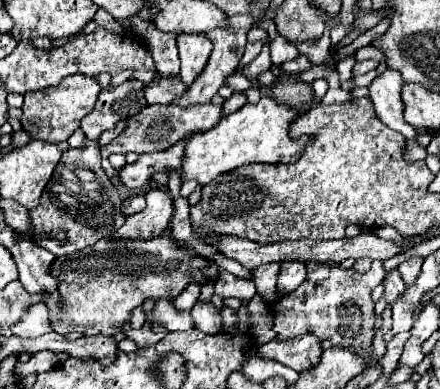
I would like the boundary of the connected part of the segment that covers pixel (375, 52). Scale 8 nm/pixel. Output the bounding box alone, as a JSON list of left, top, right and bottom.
[356,45,387,74]

